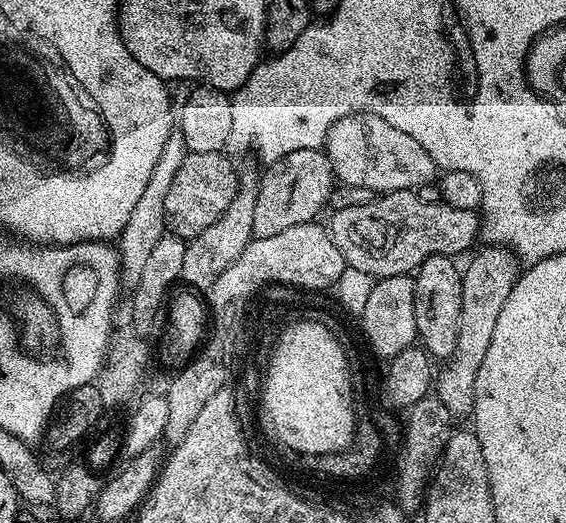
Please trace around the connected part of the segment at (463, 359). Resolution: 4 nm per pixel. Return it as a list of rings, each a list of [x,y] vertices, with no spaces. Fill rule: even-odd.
[[[489,245],[484,248],[464,268],[461,276],[463,285],[463,309],[459,317],[459,341],[455,353],[444,362],[445,369],[436,376],[435,395],[447,405],[455,417],[472,416],[475,401],[475,377],[479,375],[479,365],[487,357],[487,348],[491,346],[491,337],[495,334],[495,325],[499,322],[499,313],[511,297],[511,289],[519,278],[519,260],[512,250],[505,245]]]

